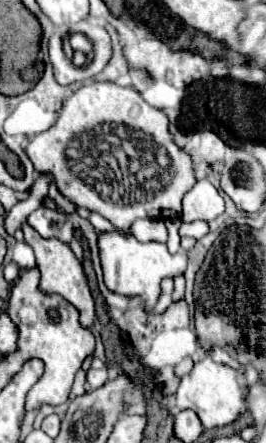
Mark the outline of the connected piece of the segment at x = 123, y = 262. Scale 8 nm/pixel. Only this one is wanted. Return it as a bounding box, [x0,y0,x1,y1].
[99,233,187,309]

